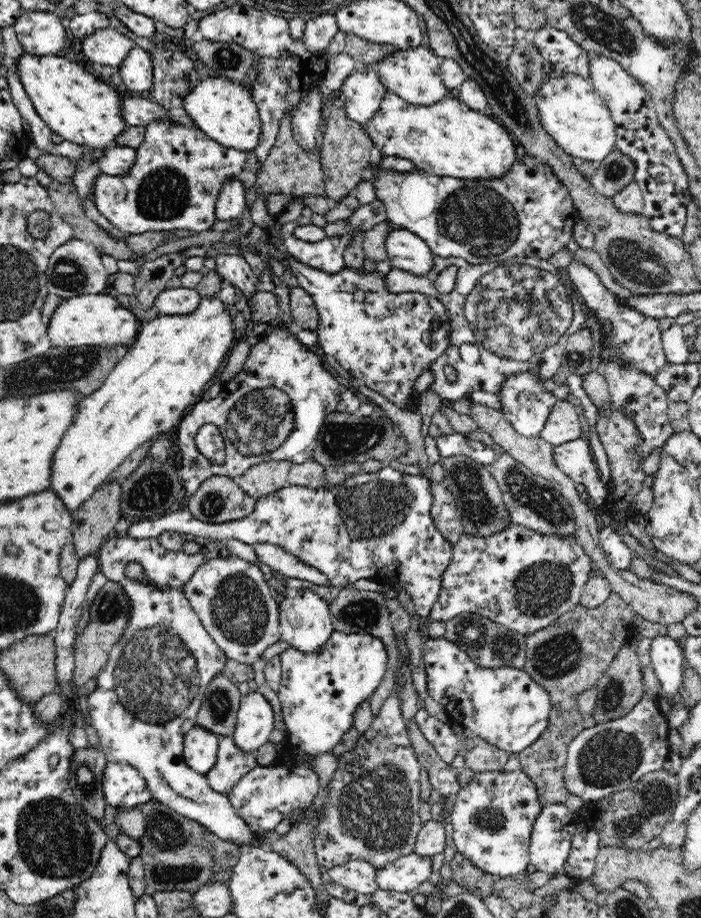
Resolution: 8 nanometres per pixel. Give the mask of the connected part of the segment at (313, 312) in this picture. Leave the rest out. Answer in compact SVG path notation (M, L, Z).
M291 287L289 294L289 316L293 318L297 328L303 330L317 330L319 324L319 314L315 307L315 302L309 292L302 287Z

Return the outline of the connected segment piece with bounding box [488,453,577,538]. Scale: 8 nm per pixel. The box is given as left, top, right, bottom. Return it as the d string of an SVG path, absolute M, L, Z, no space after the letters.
M507 453L488 466L502 491L512 523L530 528L541 536L576 538L576 517L573 508L565 496L556 490L554 483L540 476L533 475L526 466L514 461Z

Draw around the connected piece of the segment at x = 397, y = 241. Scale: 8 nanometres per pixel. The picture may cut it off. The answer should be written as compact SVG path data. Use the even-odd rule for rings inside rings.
M394 229L386 239L387 253L393 267L414 275L425 275L432 270L433 252L420 237L406 229Z

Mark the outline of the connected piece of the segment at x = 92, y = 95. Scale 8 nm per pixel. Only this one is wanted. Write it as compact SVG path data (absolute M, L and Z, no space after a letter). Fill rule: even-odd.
M24 48L22 55L14 60L14 67L38 116L64 141L85 144L94 149L115 146L114 140L127 126L120 113L122 96L114 86L104 82L103 78L94 77L71 58L34 55Z

